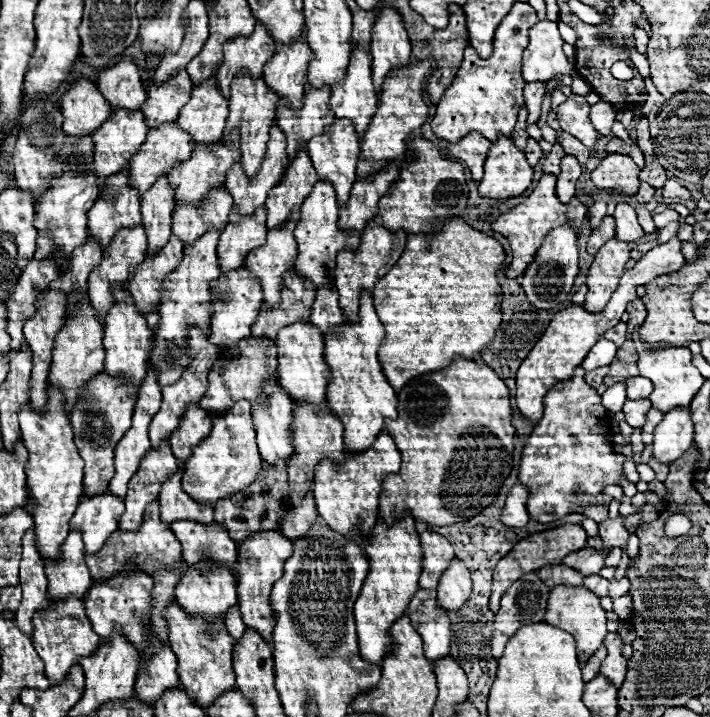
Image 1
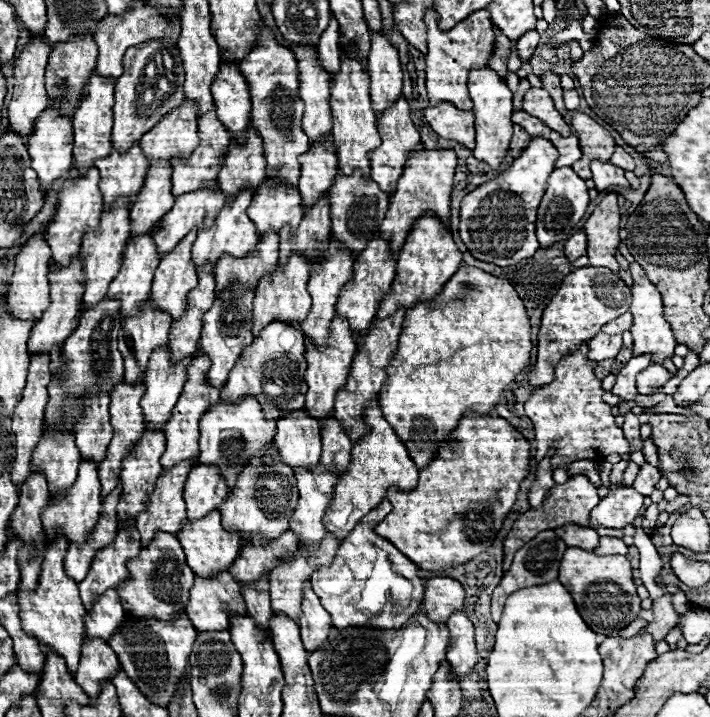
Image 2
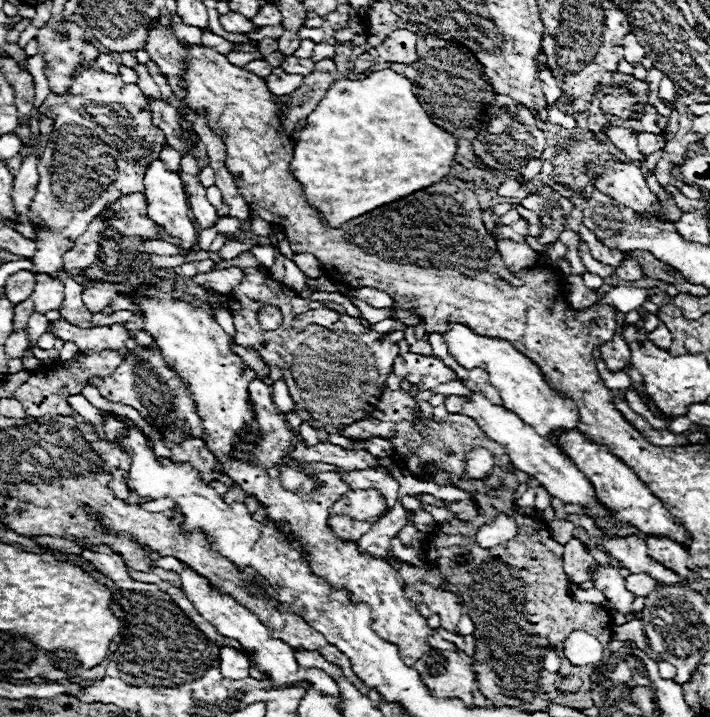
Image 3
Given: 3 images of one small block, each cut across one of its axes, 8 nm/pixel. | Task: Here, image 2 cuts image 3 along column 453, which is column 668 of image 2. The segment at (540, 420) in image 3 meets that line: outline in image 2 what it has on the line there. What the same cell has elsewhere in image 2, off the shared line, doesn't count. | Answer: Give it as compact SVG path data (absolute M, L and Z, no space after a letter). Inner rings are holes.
M630 262L630 272L632 272L632 304L630 304L630 312L634 316L634 324L630 328L632 336L634 336L634 356L640 354L652 354L652 362L662 364L666 358L674 356L674 348L676 348L676 338L672 336L670 324L664 318L662 312L662 298L656 290L656 286L646 278L644 270L640 268L640 264Z

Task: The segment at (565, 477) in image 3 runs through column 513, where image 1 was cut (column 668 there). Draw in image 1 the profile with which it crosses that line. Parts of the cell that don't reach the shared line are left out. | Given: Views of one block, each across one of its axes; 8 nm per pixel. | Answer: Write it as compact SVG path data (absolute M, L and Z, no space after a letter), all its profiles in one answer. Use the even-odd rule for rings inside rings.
M674 408L672 412L664 414L664 420L654 430L654 456L660 462L670 464L690 448L692 434L694 424L690 408Z

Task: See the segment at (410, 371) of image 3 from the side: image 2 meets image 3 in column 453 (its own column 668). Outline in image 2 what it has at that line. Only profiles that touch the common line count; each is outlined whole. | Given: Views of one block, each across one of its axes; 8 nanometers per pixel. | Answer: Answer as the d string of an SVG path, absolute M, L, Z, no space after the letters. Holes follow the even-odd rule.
M650 364L644 372L638 374L636 386L638 386L638 392L640 394L654 394L670 378L672 378L672 374L662 364Z

